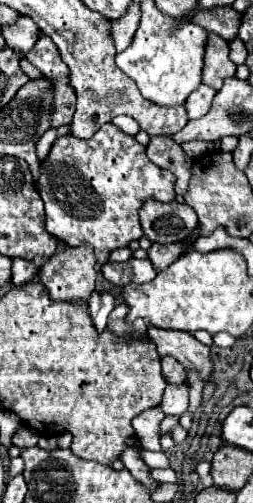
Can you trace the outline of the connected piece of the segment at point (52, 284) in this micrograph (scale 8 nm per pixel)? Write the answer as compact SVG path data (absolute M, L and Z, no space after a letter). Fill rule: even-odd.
M77 246L57 252L45 266L41 266L39 278L49 290L51 300L63 302L89 302L97 270L95 254L91 246Z

